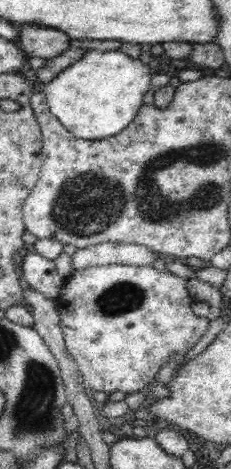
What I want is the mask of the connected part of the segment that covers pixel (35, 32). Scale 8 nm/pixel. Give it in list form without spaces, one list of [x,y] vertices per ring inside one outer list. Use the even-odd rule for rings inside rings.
[[[23,25],[18,32],[21,50],[27,57],[50,59],[70,47],[71,38],[62,30],[41,25]]]

